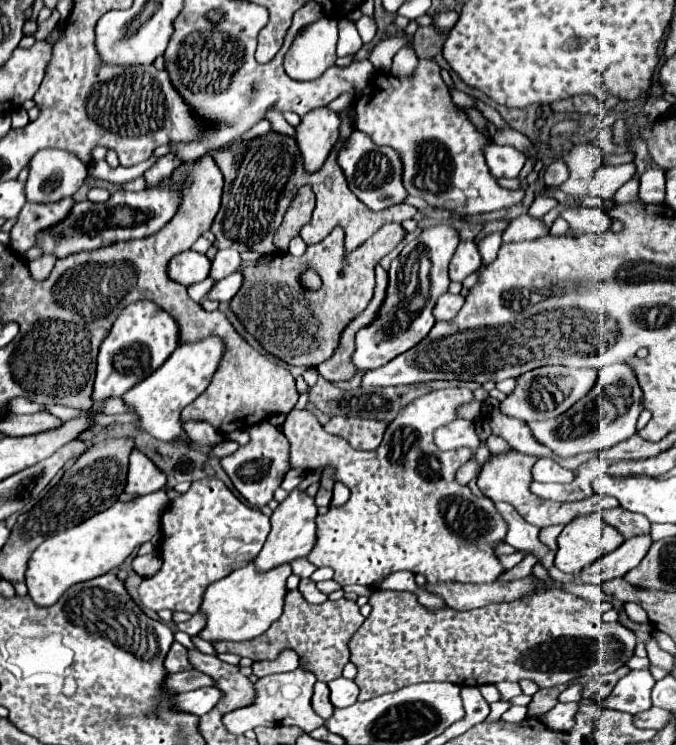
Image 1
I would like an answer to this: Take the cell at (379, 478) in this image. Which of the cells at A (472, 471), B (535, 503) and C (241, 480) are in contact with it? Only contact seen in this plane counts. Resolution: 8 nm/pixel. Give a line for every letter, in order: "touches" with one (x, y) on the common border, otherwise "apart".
A: touches (457, 471)
B: touches (491, 499)
C: touches (288, 447)

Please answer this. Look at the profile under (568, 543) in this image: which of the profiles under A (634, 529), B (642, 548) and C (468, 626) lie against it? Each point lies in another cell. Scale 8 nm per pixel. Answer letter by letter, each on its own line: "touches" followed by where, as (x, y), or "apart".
A: touches (611, 525)
B: touches (600, 558)
C: apart

